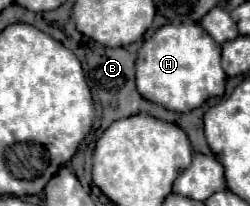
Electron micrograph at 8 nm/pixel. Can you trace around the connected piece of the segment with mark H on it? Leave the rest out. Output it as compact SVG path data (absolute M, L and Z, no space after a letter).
M196 22L166 24L154 32L138 50L136 58L136 88L154 104L174 112L190 112L202 106L208 98L224 94L226 74L220 66L220 44Z

